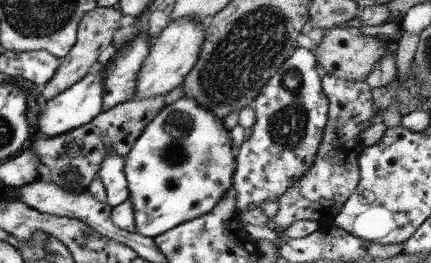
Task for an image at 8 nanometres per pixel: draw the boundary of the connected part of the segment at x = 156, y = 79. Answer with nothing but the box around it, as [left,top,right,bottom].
[131,18,206,100]

